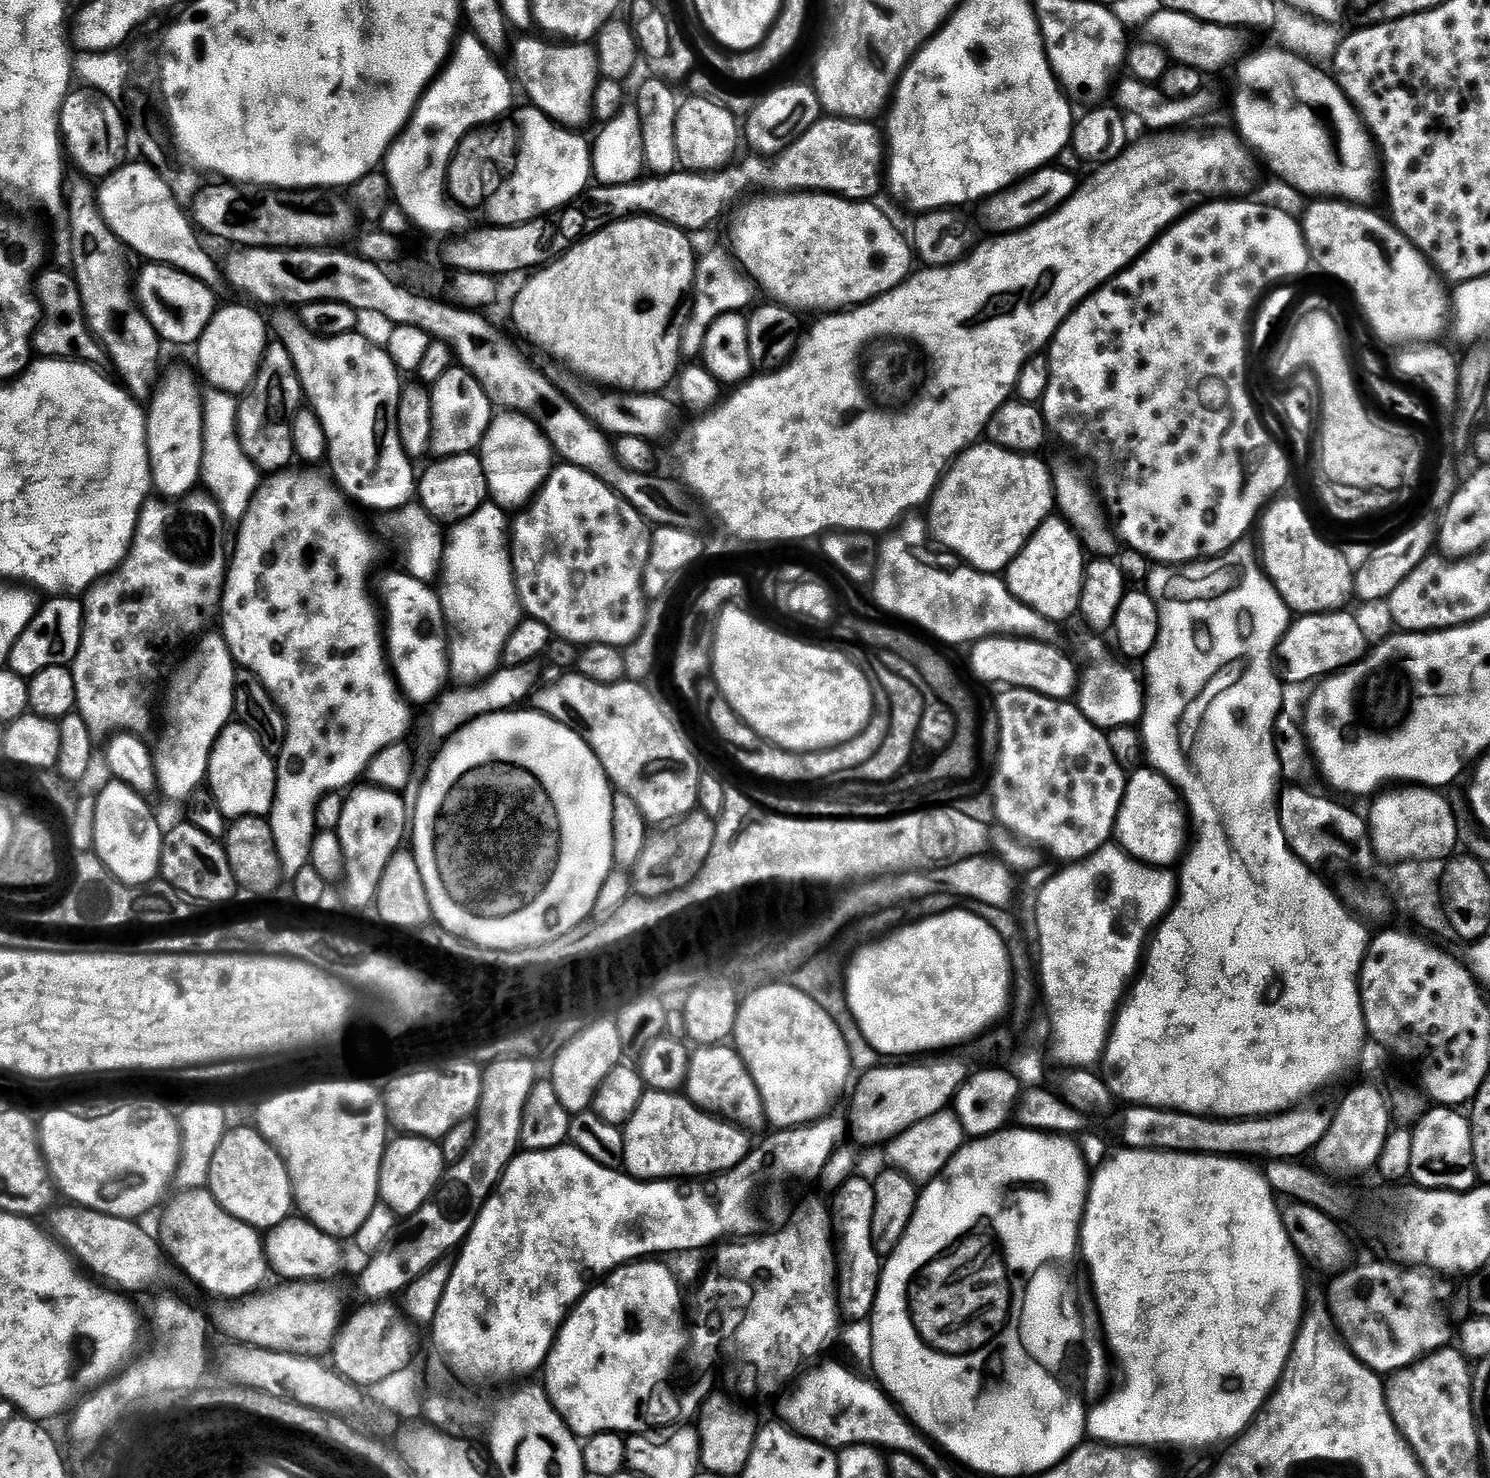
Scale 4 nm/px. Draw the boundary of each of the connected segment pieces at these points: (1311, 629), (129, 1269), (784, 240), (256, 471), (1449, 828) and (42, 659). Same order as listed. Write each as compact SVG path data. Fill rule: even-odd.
M1349 611L1324 613L1299 617L1289 627L1277 648L1276 665L1280 678L1285 682L1298 683L1318 680L1337 673L1367 655L1370 648L1361 624Z
M66 1204L66 1207L58 1208L51 1213L51 1231L89 1273L128 1294L152 1288L163 1278L162 1245L153 1233L151 1236L146 1229L139 1228L135 1219L111 1216L80 1205Z
M815 191L756 194L752 198L739 205L740 213L732 220L731 255L759 287L761 284L772 295L769 297L775 303L797 313L835 314L851 310L893 292L913 271L914 249L911 243L905 233L903 236L892 225L891 218L882 209L875 208L875 203Z
M209 387L207 391L202 396L204 401L202 484L207 495L216 501L225 521L239 522L243 520L257 488L262 483L262 473L259 468L252 465L250 458L242 450L240 437L236 434L237 397L231 392L220 392L213 387Z
M1423 786L1397 788L1400 788L1397 792L1385 791L1371 801L1370 835L1375 855L1385 856L1393 862L1444 860L1451 857L1457 851L1456 839L1460 836L1460 828L1456 825L1456 812L1444 797L1445 793Z
M52 598L49 604L39 609L36 617L22 630L18 642L14 642L12 653L8 655L7 667L23 676L31 678L50 666L68 666L78 654L84 629L84 605L76 598Z

